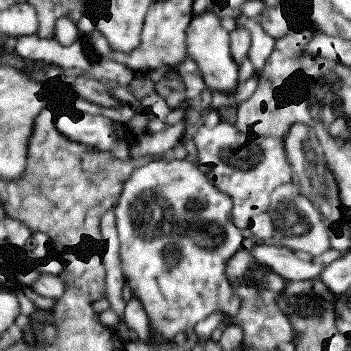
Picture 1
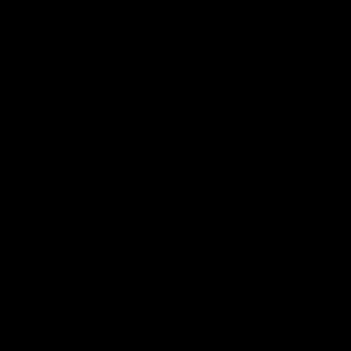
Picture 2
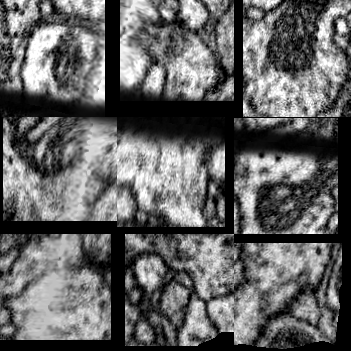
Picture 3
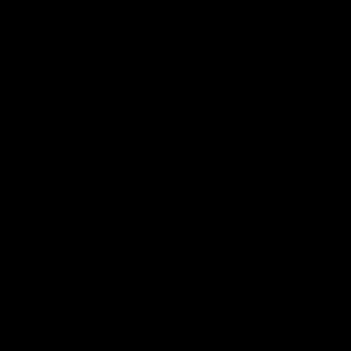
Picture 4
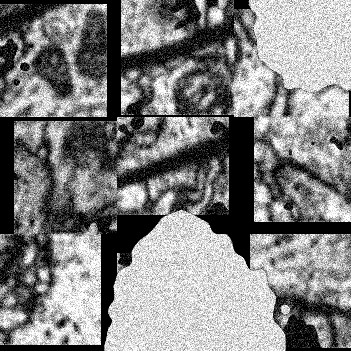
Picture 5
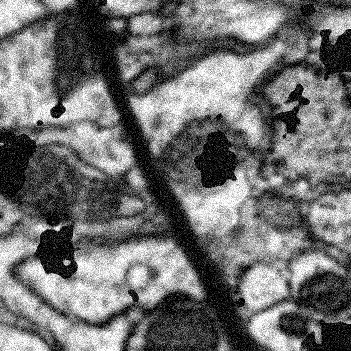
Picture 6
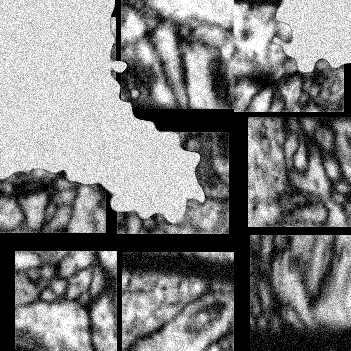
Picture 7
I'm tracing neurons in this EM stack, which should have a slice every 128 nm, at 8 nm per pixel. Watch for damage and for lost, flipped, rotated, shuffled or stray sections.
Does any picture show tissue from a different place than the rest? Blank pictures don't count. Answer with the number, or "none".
6

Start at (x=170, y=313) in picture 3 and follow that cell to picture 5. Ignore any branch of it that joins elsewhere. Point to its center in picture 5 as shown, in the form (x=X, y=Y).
(x=350, y=343)

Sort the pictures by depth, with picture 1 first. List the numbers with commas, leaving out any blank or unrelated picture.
1, 7, 5, 3

